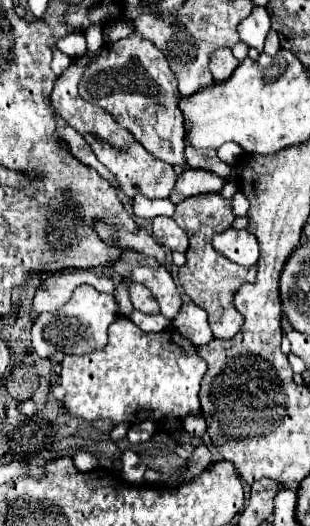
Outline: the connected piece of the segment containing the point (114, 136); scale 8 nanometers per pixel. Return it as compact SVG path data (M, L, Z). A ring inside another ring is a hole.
M86 53L82 57L76 57L72 61L72 65L58 77L56 85L54 85L54 91L50 95L52 99L52 107L56 109L56 113L70 125L74 127L84 139L86 143L92 147L92 151L96 153L96 157L116 175L118 179L118 185L122 187L122 191L128 195L128 197L136 197L136 195L144 195L148 199L158 199L158 197L168 197L170 191L174 189L174 181L176 181L176 173L172 169L172 165L152 157L138 141L136 137L126 129L122 127L112 115L108 115L106 109L98 107L98 105L92 105L84 99L80 99L80 93L78 93L78 85L82 81L82 75L84 75L84 69L98 61L98 55L94 53Z

